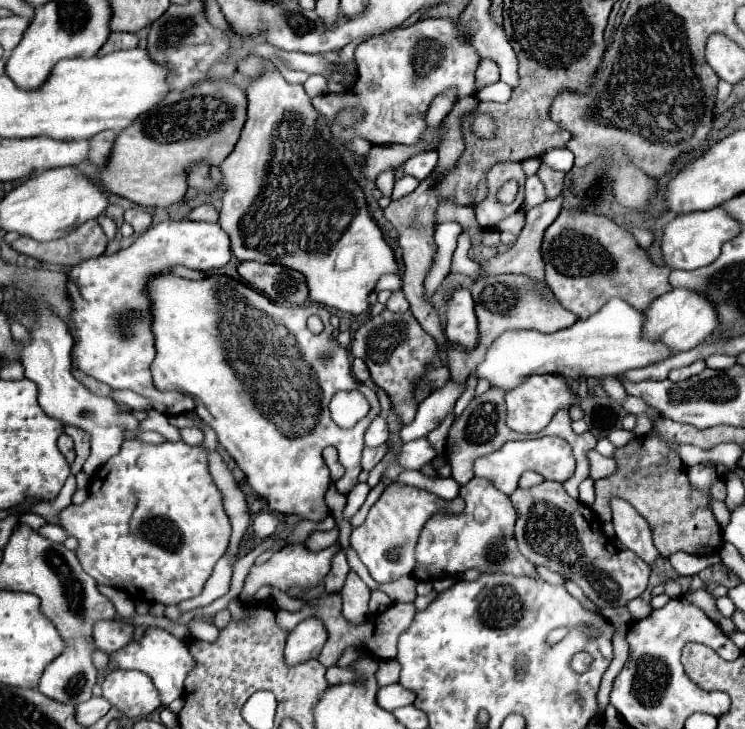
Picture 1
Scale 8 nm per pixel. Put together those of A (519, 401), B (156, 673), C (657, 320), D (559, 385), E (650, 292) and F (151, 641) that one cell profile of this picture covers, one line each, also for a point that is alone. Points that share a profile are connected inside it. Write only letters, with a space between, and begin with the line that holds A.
A D
B F
C
E

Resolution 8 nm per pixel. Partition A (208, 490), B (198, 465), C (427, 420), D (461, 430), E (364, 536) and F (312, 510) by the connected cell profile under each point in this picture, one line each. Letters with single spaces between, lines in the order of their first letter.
A B
C
D
E
F

